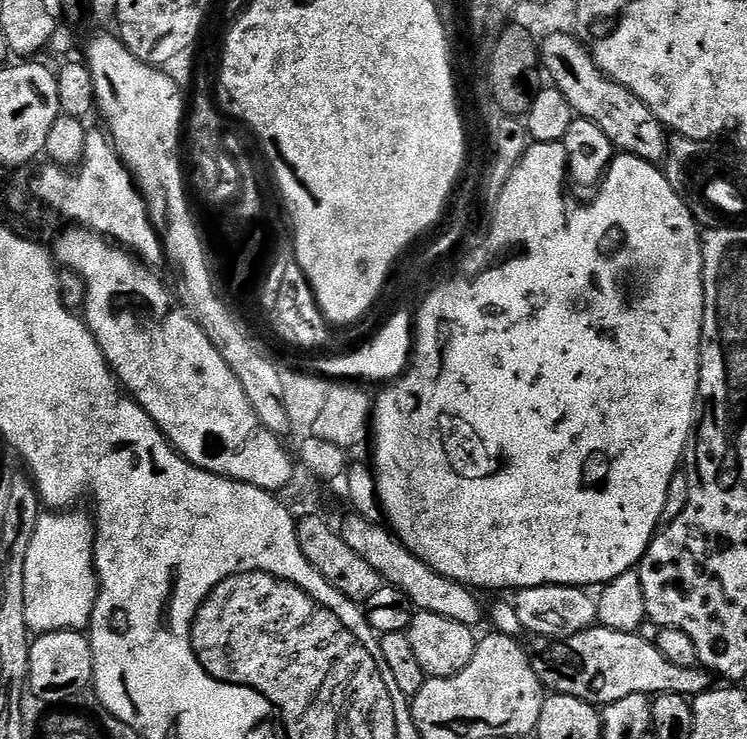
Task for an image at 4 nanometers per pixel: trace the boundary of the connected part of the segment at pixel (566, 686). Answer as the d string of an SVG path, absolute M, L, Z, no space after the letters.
M593 626L585 632L565 636L563 640L536 638L531 641L533 644L530 647L532 669L549 693L573 696L597 706L613 704L618 702L618 698L627 698L629 694L646 694L655 698L665 692L695 698L713 687L714 680L707 668L674 666L674 662L666 662L666 658L656 649L651 639L643 640L642 637L643 635L635 632L619 632L603 626Z

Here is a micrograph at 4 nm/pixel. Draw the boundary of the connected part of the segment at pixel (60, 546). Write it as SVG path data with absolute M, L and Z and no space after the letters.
M48 510L43 513L30 538L30 546L26 550L26 574L24 575L24 589L26 590L26 622L28 623L29 633L43 634L45 632L71 632L73 630L84 630L91 625L92 611L98 591L98 581L96 579L96 565L92 562L92 547L96 541L96 529L91 515L83 516L77 510Z

